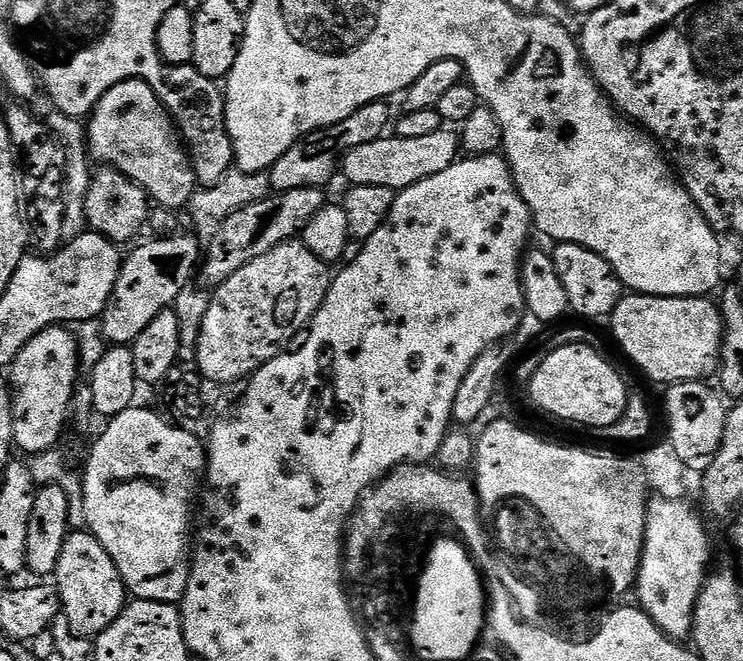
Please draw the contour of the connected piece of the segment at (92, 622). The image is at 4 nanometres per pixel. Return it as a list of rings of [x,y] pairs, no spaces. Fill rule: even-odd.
[[[87,530],[73,531],[65,538],[54,573],[54,587],[60,593],[62,612],[69,618],[73,631],[78,636],[89,638],[106,631],[130,600],[114,558],[110,558],[102,542],[98,542],[98,538]]]

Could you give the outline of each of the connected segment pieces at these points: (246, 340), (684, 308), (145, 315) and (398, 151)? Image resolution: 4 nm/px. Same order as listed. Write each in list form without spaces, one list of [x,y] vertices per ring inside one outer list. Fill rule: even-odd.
[[[299,239],[287,240],[284,244],[274,246],[270,254],[262,254],[262,258],[252,259],[249,264],[242,266],[242,270],[238,270],[238,274],[234,274],[221,288],[211,293],[212,301],[202,319],[194,363],[200,375],[205,381],[212,383],[213,380],[216,384],[232,384],[235,380],[247,381],[263,364],[281,355],[289,347],[287,344],[311,325],[331,284],[329,265],[310,254],[310,250]]]
[[[625,295],[613,310],[612,336],[620,348],[656,384],[671,386],[715,377],[724,346],[724,319],[719,307],[702,296]]]
[[[192,234],[139,244],[123,257],[112,301],[102,317],[104,336],[112,346],[131,346],[162,310],[173,307],[182,290],[193,283],[202,263],[201,241]]]
[[[441,130],[434,134],[425,134],[422,138],[402,138],[395,134],[385,134],[374,142],[356,146],[344,155],[342,176],[352,186],[386,186],[403,190],[442,174],[461,155],[460,138],[455,131]]]

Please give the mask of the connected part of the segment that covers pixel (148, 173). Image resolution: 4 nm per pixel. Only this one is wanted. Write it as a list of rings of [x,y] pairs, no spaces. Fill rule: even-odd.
[[[127,80],[114,86],[96,103],[86,124],[88,155],[97,165],[117,168],[126,173],[138,186],[142,186],[153,201],[164,208],[182,209],[198,191],[192,161],[188,158],[181,133],[164,108],[164,103],[154,94],[152,87],[144,80]]]

